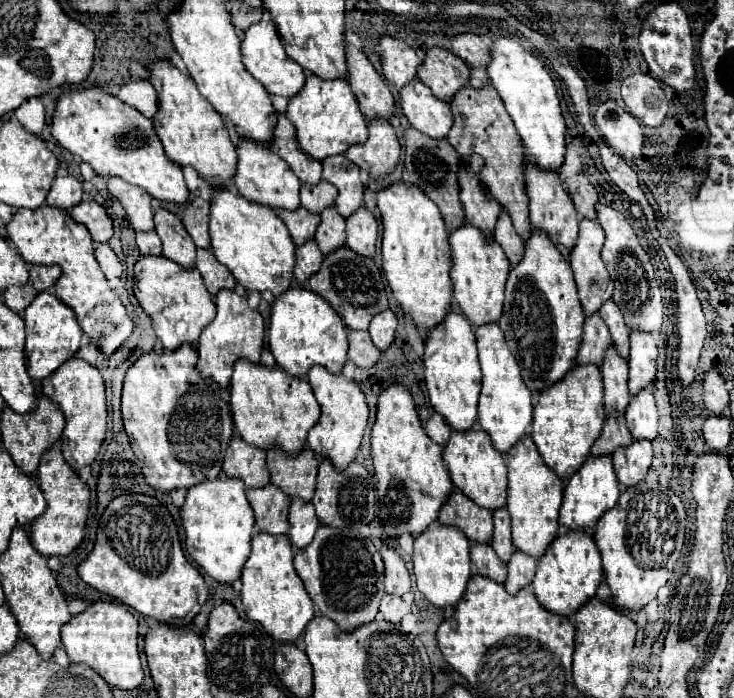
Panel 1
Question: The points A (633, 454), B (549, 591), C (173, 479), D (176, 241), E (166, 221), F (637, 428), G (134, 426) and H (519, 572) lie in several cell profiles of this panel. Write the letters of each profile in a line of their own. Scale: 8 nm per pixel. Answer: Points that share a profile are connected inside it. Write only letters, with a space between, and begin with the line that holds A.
A
B
C G
D E
F
H

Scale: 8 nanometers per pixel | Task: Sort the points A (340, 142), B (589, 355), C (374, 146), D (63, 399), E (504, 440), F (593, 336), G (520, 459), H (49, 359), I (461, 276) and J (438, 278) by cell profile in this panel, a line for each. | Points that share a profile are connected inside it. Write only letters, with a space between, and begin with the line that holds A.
A
B F
C
D
E
G
H
I
J

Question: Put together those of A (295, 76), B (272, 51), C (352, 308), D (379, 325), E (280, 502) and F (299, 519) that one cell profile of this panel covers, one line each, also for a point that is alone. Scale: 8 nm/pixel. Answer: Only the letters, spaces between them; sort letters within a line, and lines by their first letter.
A B
C
D
E
F

